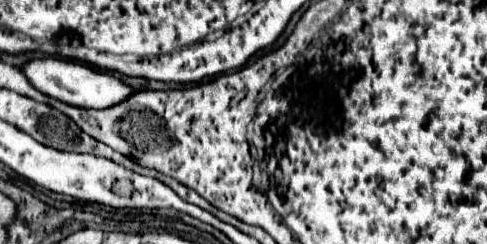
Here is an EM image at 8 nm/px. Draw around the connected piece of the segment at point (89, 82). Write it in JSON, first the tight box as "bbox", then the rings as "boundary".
{"bbox":[20,57,134,109],"boundary":[[[44,57],[44,59],[30,59],[20,67],[20,71],[26,75],[26,79],[44,95],[50,95],[58,101],[64,101],[68,105],[84,107],[84,109],[102,109],[120,103],[126,99],[134,89],[112,77],[110,73],[94,71],[88,65],[82,65],[78,61],[66,61],[66,59],[56,59],[56,57]]]}

